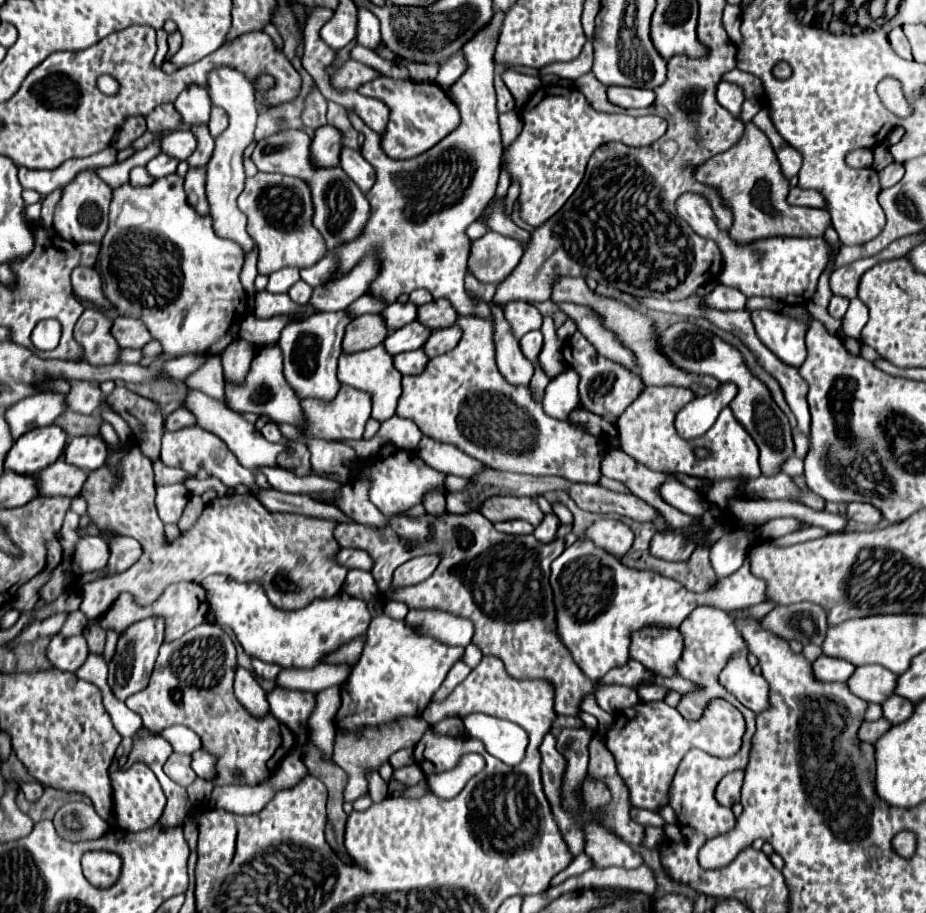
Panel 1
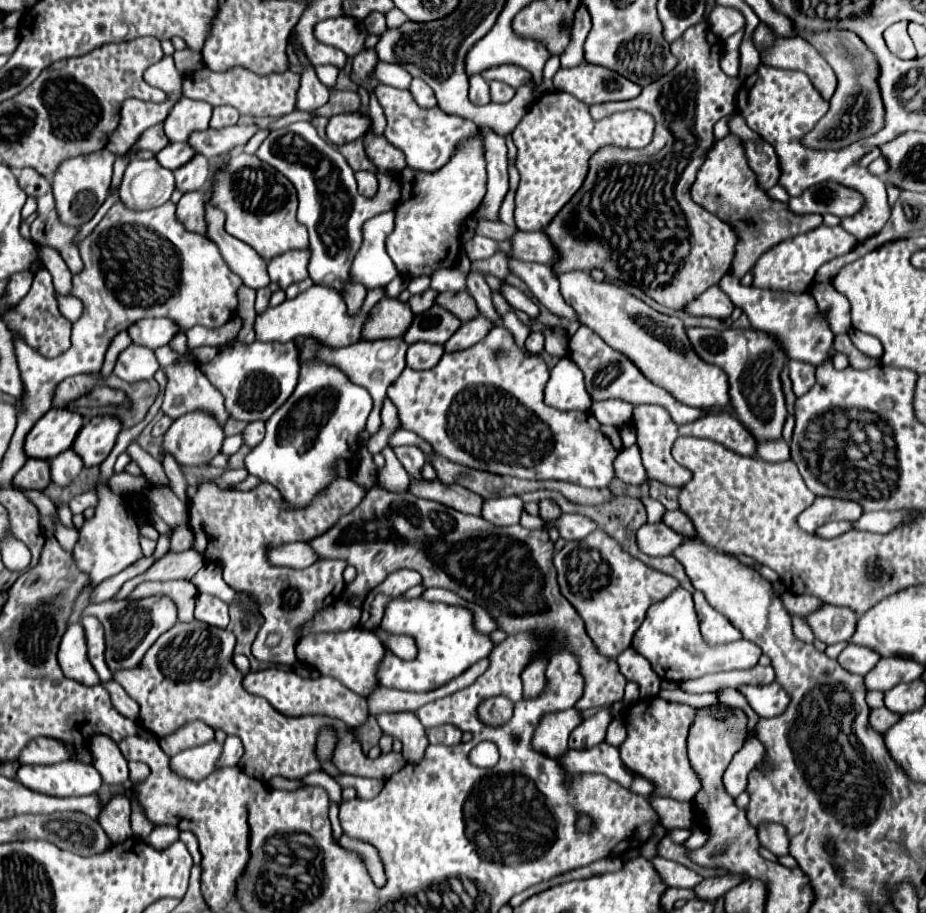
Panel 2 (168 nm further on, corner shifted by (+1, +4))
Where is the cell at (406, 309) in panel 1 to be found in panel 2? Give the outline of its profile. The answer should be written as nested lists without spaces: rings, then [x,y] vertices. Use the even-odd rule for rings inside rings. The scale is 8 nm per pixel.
[[[427,289],[427,291],[421,293],[421,295],[413,295],[413,297],[409,299],[409,305],[413,307],[413,313],[421,313],[421,311],[427,311],[429,307],[433,307],[437,295],[439,295],[439,293],[433,291],[433,289]]]

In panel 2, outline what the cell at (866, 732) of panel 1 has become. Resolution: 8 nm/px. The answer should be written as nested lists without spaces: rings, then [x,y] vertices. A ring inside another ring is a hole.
[[[881,707],[881,709],[873,709],[871,711],[871,715],[869,715],[869,723],[871,723],[871,727],[875,729],[875,731],[879,731],[879,733],[885,733],[891,725],[895,725],[897,721],[899,721],[899,713],[893,713],[893,711],[889,711],[887,707]]]

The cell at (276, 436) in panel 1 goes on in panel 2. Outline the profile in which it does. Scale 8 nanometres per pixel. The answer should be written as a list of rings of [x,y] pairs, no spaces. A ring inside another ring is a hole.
[[[263,421],[247,423],[247,427],[241,431],[241,435],[243,435],[243,445],[255,447],[263,439],[263,435],[265,435],[265,423]]]

